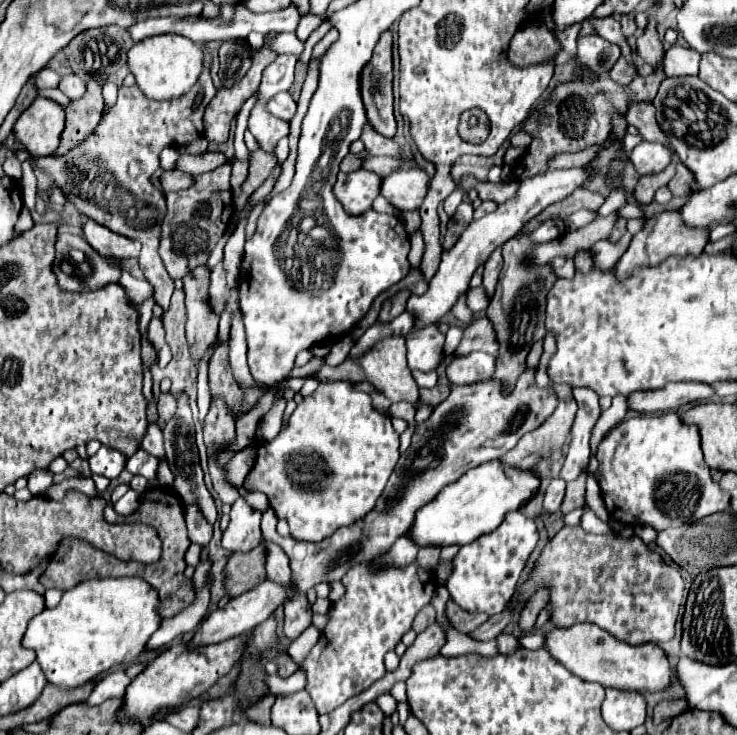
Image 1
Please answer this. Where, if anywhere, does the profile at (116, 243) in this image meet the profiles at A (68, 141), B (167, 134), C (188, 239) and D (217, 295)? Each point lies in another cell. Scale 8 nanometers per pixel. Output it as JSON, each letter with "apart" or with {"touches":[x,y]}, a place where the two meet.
{"A":"apart","B":{"touches":[119,234]},"C":"apart","D":"apart"}

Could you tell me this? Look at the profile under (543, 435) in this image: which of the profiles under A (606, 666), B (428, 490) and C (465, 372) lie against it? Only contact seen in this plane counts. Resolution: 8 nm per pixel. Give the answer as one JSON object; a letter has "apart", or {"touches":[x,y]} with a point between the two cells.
{"A":"apart","B":{"touches":[538,426]},"C":"apart"}

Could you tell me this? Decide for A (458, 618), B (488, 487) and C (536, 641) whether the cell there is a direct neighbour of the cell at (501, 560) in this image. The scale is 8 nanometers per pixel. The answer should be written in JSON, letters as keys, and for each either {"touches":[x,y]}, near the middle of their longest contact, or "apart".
{"A":{"touches":[468,610]},"B":{"touches":[490,530]},"C":"apart"}

